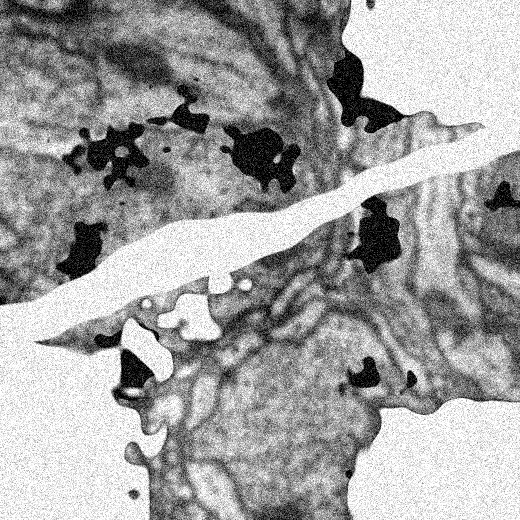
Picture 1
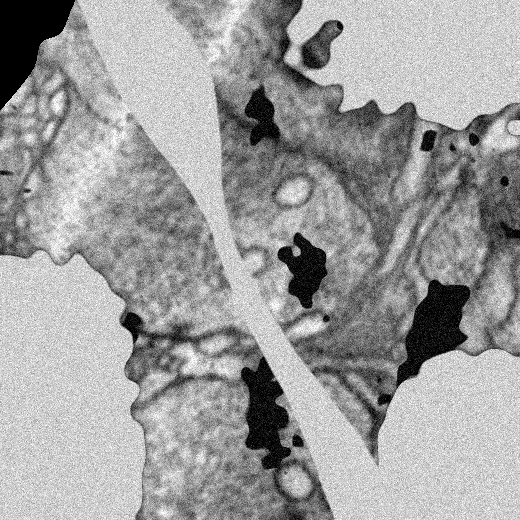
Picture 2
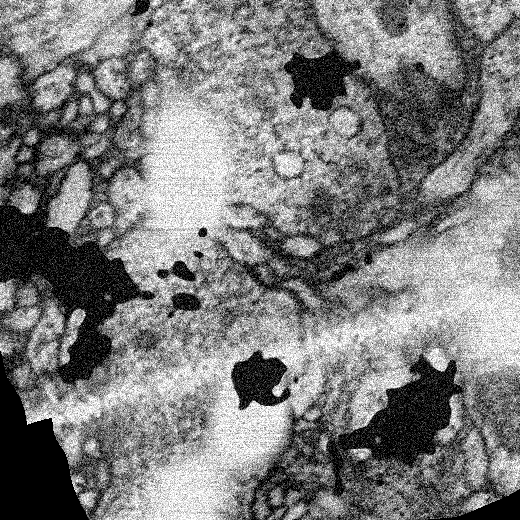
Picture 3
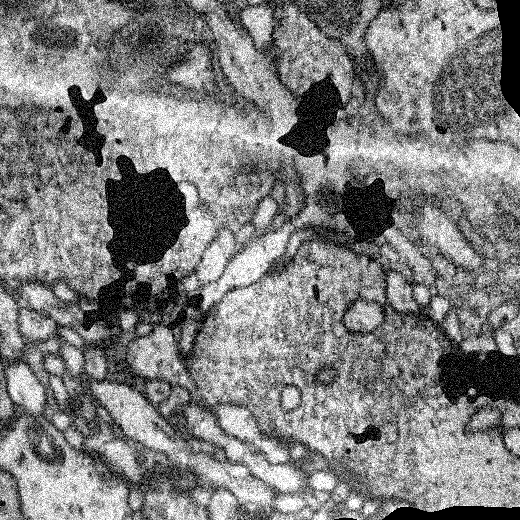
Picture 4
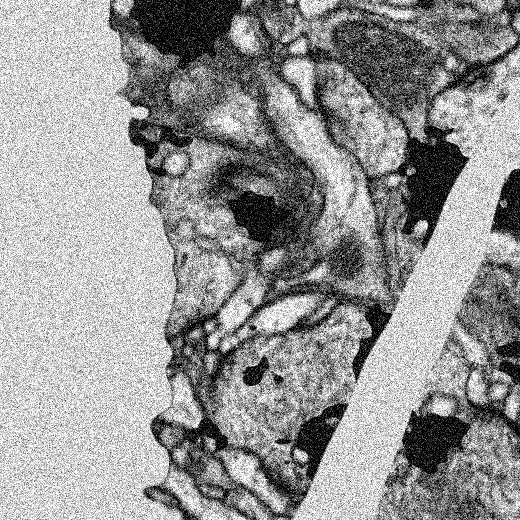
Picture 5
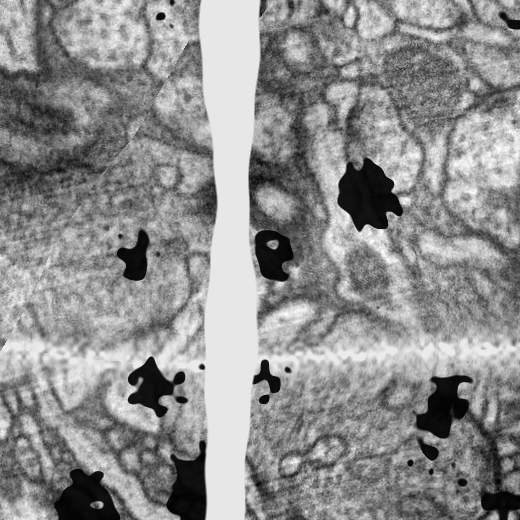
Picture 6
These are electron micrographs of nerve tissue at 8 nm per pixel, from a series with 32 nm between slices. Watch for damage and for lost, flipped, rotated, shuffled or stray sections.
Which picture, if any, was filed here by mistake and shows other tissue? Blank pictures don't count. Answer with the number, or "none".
none

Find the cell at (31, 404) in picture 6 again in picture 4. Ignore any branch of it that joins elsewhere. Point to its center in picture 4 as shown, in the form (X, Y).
(55, 365)

